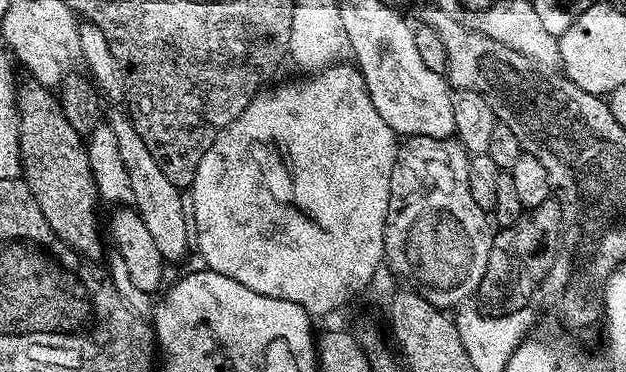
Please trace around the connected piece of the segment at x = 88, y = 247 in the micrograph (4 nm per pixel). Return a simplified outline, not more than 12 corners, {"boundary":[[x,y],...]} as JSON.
{"boundary":[[41,83],[16,87],[20,169],[85,260],[104,251],[85,140]]}

